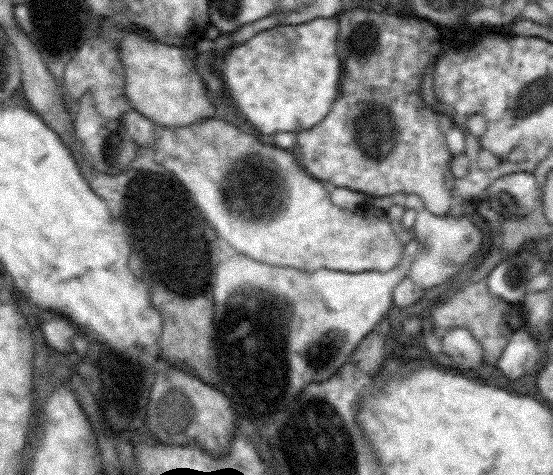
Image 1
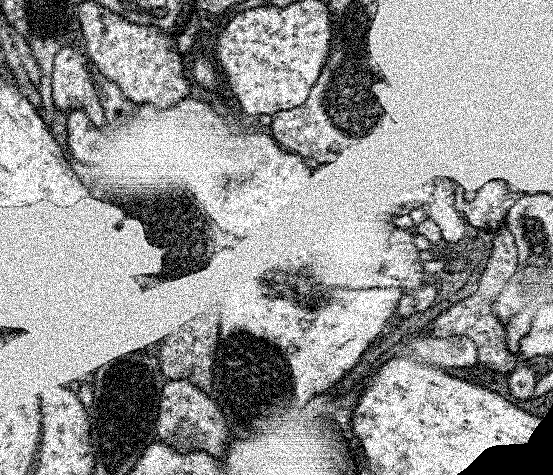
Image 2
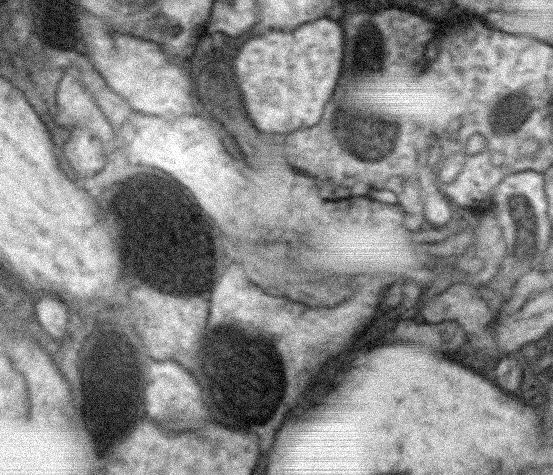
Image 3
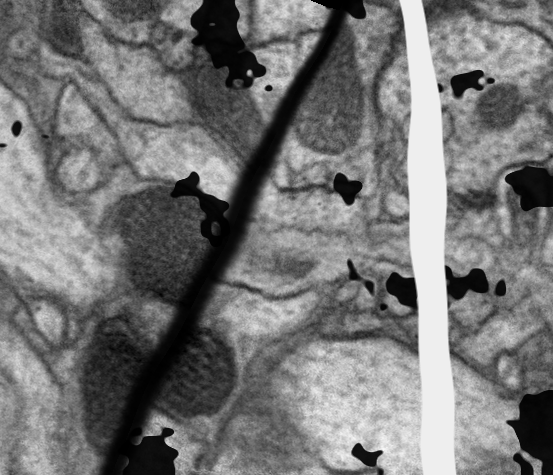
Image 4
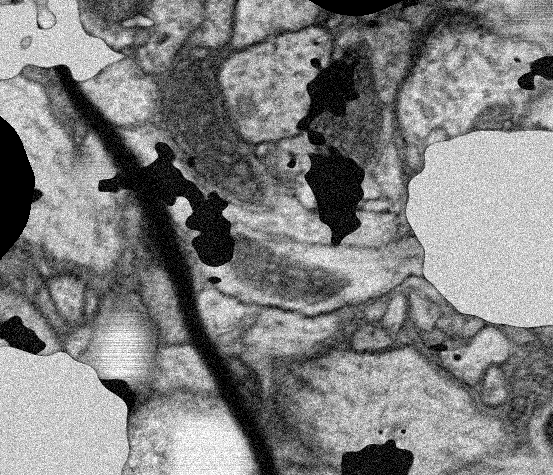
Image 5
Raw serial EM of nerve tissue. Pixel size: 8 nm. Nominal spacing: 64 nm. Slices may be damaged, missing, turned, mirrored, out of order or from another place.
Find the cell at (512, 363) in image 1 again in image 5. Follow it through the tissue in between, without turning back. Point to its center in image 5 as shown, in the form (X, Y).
(493, 395)

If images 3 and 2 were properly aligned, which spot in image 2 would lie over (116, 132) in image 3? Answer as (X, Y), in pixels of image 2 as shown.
(109, 122)

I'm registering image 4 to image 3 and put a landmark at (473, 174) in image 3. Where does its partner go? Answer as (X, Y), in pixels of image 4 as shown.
(469, 164)

